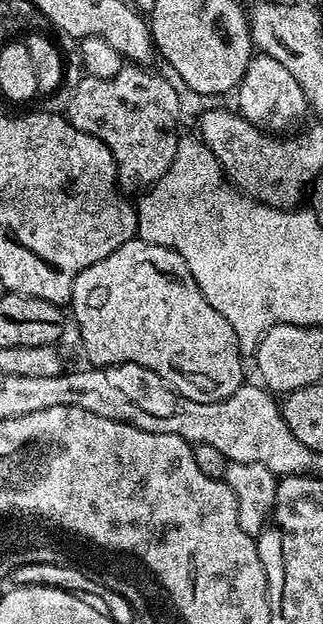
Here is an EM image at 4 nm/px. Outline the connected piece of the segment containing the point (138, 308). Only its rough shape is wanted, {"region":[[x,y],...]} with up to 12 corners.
{"region":[[138,238],[73,283],[93,366],[191,402],[246,383],[235,331],[173,249]]}

